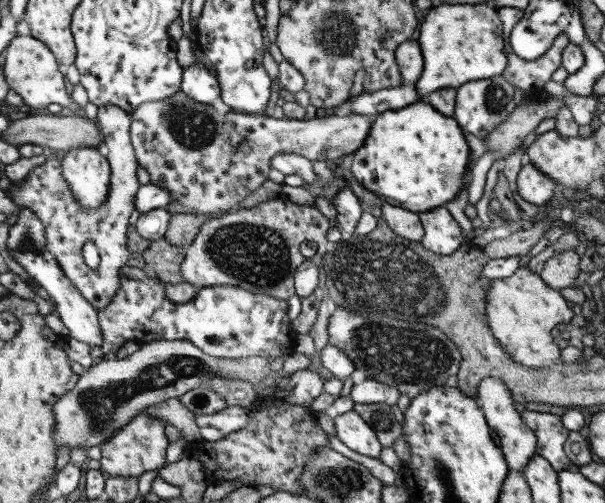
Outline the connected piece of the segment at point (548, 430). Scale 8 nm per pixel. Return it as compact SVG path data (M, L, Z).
M525 411L520 417L535 435L536 454L542 456L556 473L577 469L563 452L563 442L567 438L568 430L563 427L559 416Z

